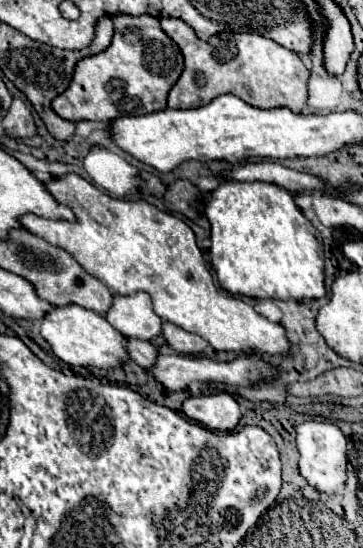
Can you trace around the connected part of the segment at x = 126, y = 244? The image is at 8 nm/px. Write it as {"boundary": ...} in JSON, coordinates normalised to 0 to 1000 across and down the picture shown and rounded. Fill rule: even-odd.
{"boundary":[[[218,318],[157,321],[135,332],[124,332],[124,343],[152,365],[163,365],[163,372],[179,372],[201,383],[201,391],[212,394],[207,405],[63,391],[52,398],[58,412],[69,420],[80,420],[85,427],[113,431],[135,445],[185,456],[251,504],[278,511],[311,536],[350,540],[350,536],[366,536],[383,529],[405,533],[421,547],[427,573],[444,584],[460,584],[526,609],[554,609],[592,639],[653,642],[653,646],[702,642],[702,646],[741,646],[741,650],[796,650],[802,646],[802,624],[774,591],[741,588],[736,580],[708,573],[691,555],[598,529],[598,522],[587,518],[587,504],[576,500],[576,493],[565,485],[559,464],[537,442],[537,427],[499,398],[488,398],[466,387],[449,387],[399,365],[306,361],[284,347],[256,339],[251,332],[229,328]],[[355,489],[372,489],[377,500],[366,500],[366,504],[350,500]]]}

